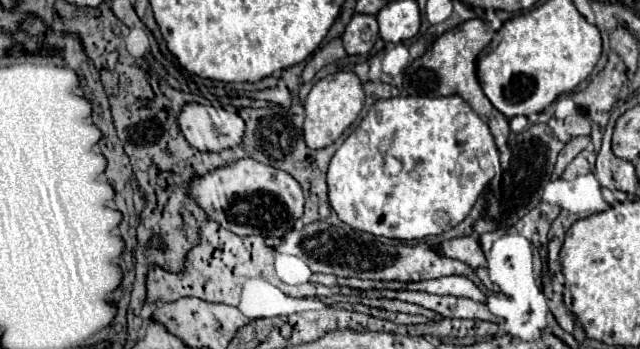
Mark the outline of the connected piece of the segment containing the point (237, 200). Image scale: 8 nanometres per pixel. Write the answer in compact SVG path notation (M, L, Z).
M241 158L233 166L217 168L191 184L191 196L207 216L237 236L285 236L295 220L303 216L305 196L301 184L287 172L261 164L253 158Z

